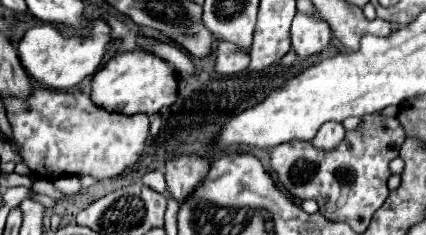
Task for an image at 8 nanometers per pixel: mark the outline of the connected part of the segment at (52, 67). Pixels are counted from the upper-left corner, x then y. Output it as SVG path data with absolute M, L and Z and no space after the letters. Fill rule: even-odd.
M101 20L92 22L88 36L72 36L72 38L62 36L54 24L34 26L20 40L18 58L34 82L42 84L44 88L64 92L64 90L74 88L86 76L92 76L98 70L100 60L104 56L104 48L110 42L110 31L108 24Z

